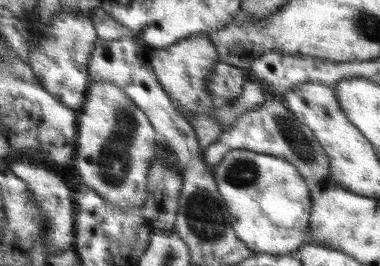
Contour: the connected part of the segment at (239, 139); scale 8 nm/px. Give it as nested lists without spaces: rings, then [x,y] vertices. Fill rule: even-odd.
[[[266,94],[262,104],[238,115],[230,130],[221,132],[218,140],[204,149],[204,162],[212,168],[233,149],[249,149],[256,153],[286,158],[298,168],[310,190],[330,177],[328,157],[320,143],[316,141],[313,131],[298,121],[281,97]]]

